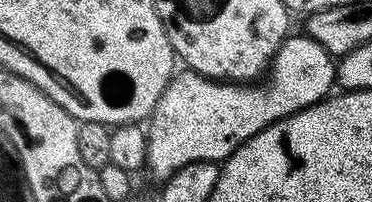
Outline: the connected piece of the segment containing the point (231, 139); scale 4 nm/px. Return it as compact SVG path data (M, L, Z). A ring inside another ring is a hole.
M305 32L295 34L286 37L275 52L265 86L208 78L191 69L174 73L147 122L147 170L164 180L187 164L220 164L272 122L330 97L336 83L335 58L319 40Z

